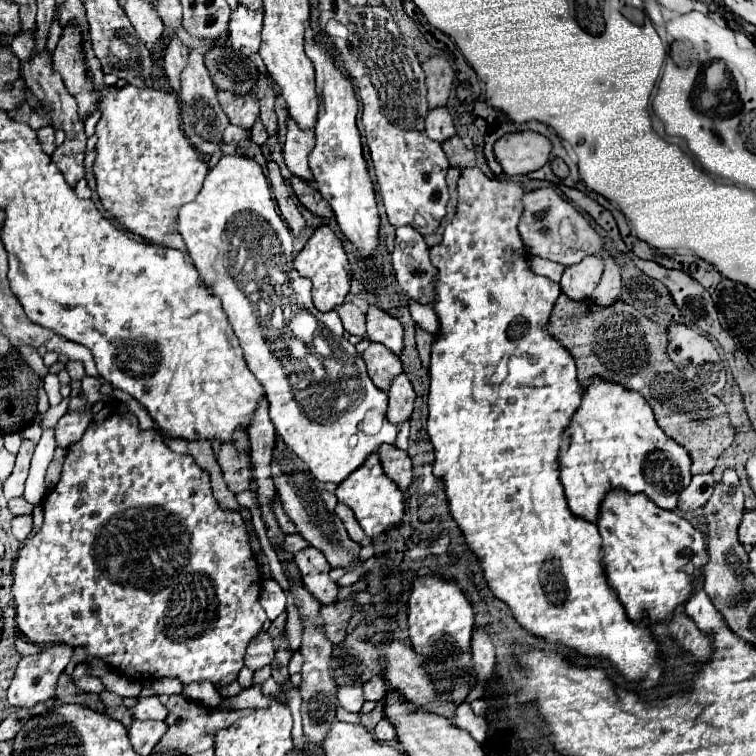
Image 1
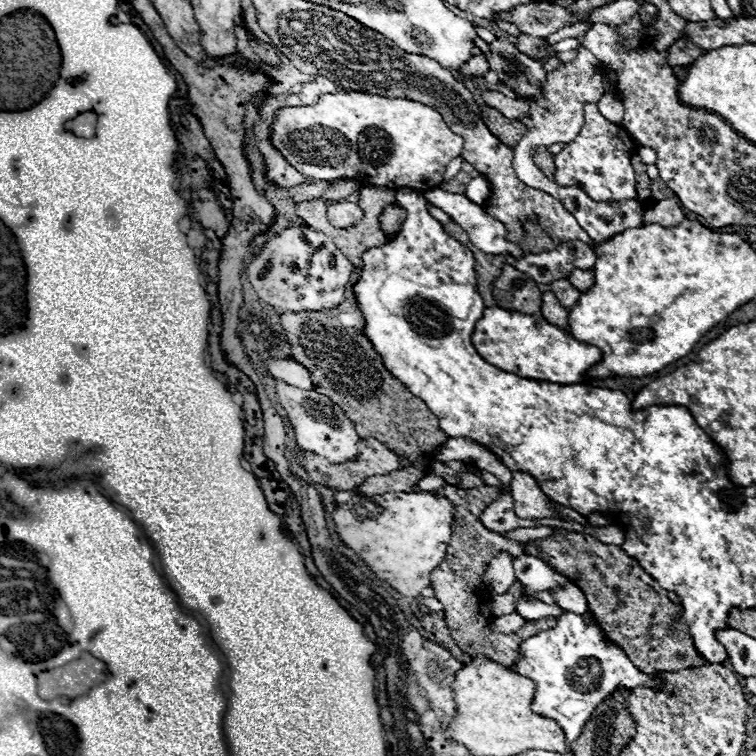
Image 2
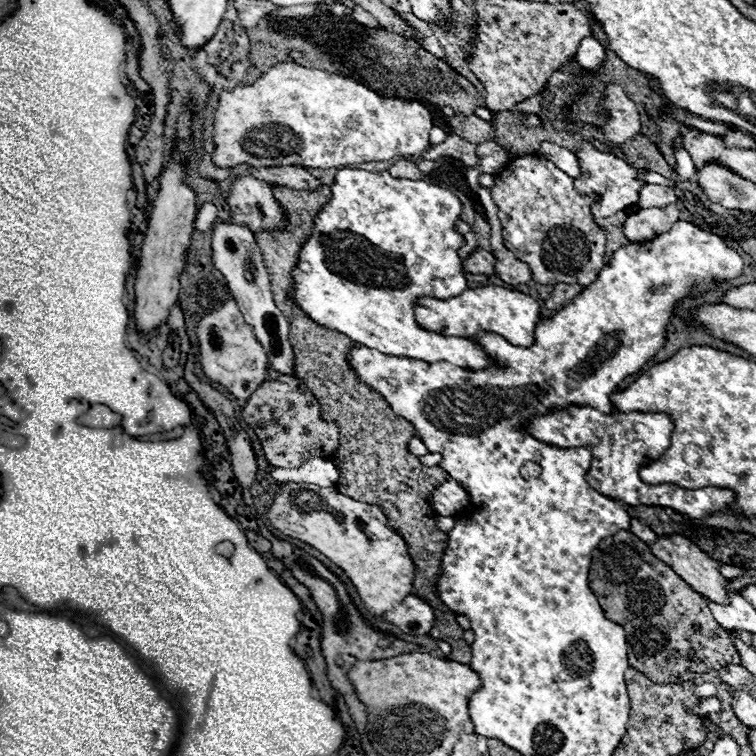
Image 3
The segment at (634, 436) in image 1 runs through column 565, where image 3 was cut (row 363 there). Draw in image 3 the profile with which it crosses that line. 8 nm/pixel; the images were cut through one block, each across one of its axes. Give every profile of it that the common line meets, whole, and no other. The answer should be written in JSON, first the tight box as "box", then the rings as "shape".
{"box":[288,168,492,368],"shape":[[[342,168],[336,172],[332,184],[332,198],[320,208],[314,218],[312,234],[304,242],[298,264],[292,270],[292,288],[288,296],[316,322],[330,330],[338,330],[362,342],[368,348],[380,350],[388,356],[416,358],[426,362],[450,362],[462,368],[486,368],[492,360],[474,342],[456,336],[442,336],[422,330],[414,320],[414,302],[418,296],[450,298],[466,288],[458,246],[462,236],[452,230],[460,218],[460,200],[426,180],[394,178],[388,170],[368,172],[356,168]]]}

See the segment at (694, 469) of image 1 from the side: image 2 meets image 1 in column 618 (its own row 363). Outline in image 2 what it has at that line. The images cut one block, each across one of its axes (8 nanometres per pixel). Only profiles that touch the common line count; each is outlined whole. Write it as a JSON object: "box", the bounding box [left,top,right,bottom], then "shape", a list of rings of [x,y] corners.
{"box":[280,300,442,494],"shape":[[[344,300],[338,308],[326,312],[284,312],[280,320],[288,342],[292,344],[292,356],[302,366],[308,366],[312,374],[314,390],[334,400],[334,404],[350,416],[358,436],[376,438],[398,456],[406,456],[414,464],[422,464],[388,476],[372,476],[370,480],[364,480],[358,490],[362,494],[416,492],[414,482],[424,476],[424,462],[432,460],[430,446],[436,444],[436,436],[432,438],[430,432],[442,430],[438,428],[438,418],[426,408],[426,404],[412,396],[412,392],[386,370],[382,356],[374,350],[372,342],[368,342],[366,334],[362,334],[364,316],[356,302]]]}

